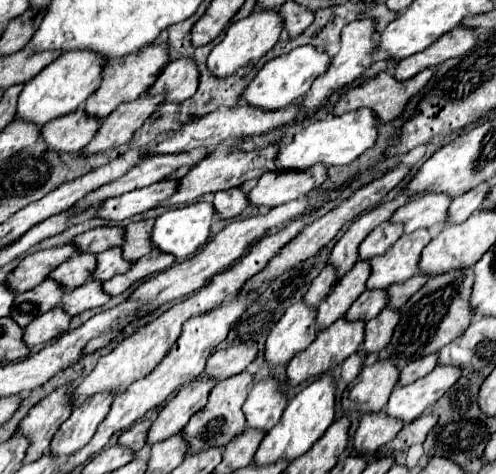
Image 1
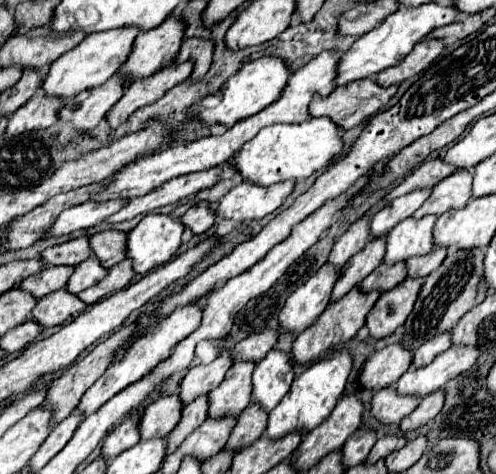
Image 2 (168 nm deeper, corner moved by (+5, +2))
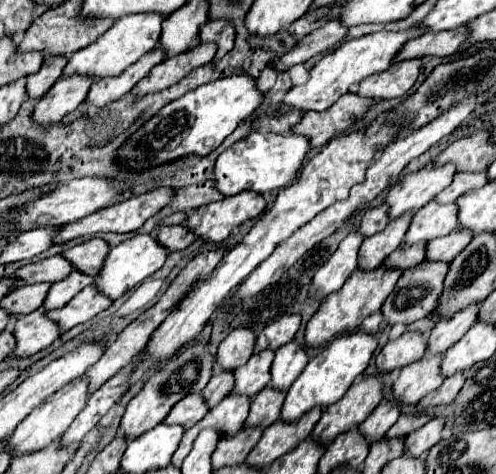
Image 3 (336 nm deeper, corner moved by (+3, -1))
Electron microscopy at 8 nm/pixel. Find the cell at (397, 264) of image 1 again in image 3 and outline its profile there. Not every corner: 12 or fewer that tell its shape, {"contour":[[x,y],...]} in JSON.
{"contour":[[429,201],[415,213],[405,243],[457,229],[457,203]]}

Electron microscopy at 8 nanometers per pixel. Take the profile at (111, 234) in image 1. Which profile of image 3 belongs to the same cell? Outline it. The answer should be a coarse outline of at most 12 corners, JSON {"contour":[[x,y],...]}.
{"contour":[[61,255],[13,273],[23,283],[55,283],[73,269]]}

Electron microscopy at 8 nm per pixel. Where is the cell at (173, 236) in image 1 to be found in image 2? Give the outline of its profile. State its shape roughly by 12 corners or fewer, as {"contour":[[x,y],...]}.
{"contour":[[147,214],[127,240],[137,274],[171,262],[185,228]]}

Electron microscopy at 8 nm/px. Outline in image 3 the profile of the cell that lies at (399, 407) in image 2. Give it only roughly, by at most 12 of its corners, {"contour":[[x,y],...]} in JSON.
{"contour":[[423,357],[405,365],[393,385],[403,405],[417,405],[435,391],[441,357]]}

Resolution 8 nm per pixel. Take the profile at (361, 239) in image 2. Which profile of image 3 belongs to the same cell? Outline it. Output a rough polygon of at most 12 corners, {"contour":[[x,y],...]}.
{"contour":[[389,205],[363,215],[359,231],[365,237],[379,233],[389,223]]}

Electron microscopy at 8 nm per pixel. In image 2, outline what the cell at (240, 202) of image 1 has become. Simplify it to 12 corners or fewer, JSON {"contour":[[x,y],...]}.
{"contour":[[209,202],[191,206],[181,222],[201,234],[215,224]]}

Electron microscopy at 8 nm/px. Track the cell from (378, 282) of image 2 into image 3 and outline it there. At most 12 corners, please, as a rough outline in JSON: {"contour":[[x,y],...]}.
{"contour":[[401,243],[385,267],[409,269],[425,261],[425,245]]}

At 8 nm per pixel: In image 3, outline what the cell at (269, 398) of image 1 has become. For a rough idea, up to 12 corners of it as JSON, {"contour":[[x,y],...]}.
{"contour":[[295,339],[275,351],[271,385],[287,391],[309,363]]}

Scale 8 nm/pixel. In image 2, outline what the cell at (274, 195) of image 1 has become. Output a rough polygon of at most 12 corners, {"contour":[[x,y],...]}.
{"contour":[[243,182],[219,200],[217,214],[235,222],[275,212],[295,182]]}

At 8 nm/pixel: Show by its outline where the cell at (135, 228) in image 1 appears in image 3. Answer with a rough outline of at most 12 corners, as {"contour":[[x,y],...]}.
{"contour":[[89,239],[63,251],[73,269],[99,273],[109,245]]}

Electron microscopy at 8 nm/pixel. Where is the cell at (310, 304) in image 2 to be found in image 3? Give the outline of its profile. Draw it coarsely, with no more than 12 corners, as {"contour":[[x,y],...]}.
{"contour":[[359,231],[349,233],[315,273],[311,297],[341,289],[357,269]]}

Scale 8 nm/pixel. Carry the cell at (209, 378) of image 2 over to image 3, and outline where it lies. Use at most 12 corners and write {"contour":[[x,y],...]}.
{"contour":[[233,329],[219,345],[217,371],[235,371],[255,351],[251,329]]}

